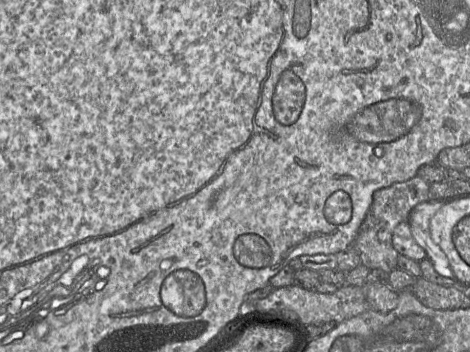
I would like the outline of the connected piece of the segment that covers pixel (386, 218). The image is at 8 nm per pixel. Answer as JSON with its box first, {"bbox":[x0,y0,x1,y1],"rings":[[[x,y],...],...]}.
{"bbox":[354,176,430,273],"rings":[[[415,176],[410,180],[393,184],[374,193],[371,206],[354,241],[362,265],[368,269],[380,269],[386,273],[397,269],[400,254],[393,246],[394,229],[401,222],[408,221],[410,213],[418,204],[430,200],[429,188],[429,183]]]}

